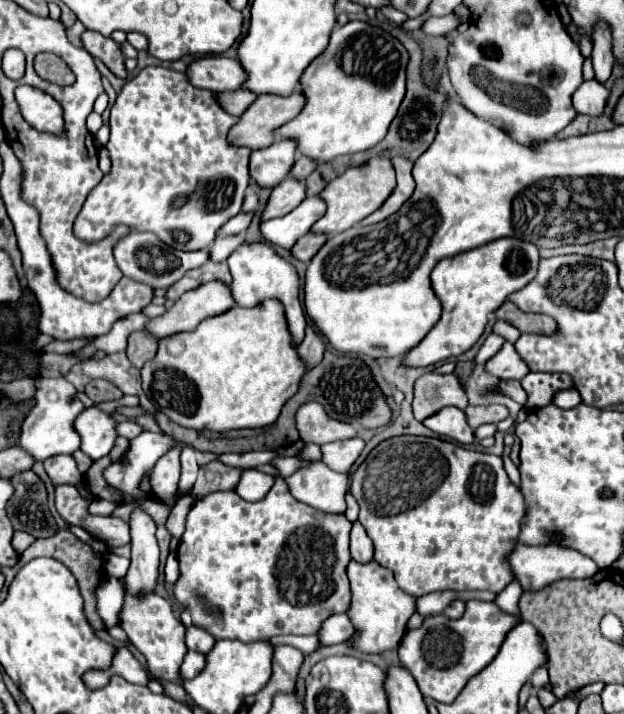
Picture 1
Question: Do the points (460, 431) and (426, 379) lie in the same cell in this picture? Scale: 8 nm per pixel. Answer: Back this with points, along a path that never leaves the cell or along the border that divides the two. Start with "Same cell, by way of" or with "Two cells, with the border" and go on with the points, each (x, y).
Two cells, with the border (423, 423), (429, 416), (433, 416), (433, 414), (440, 412), (441, 410), (443, 410), (443, 408), (455, 407), (465, 411)

